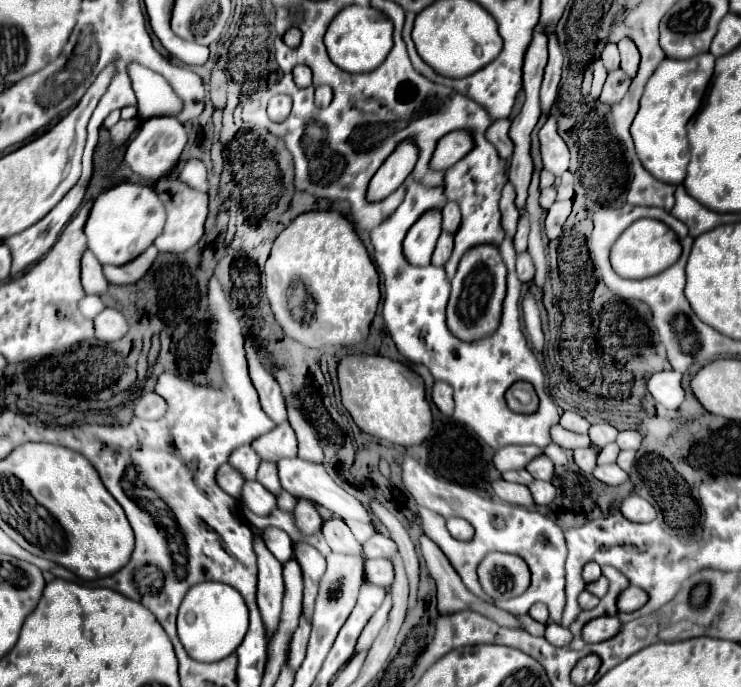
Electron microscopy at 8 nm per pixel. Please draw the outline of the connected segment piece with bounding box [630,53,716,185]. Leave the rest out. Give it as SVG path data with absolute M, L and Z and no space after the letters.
M702 53L700 57L692 57L688 61L664 59L646 83L644 95L640 99L640 111L630 131L634 137L638 159L648 173L652 173L654 177L660 175L658 181L680 185L686 177L686 165L690 161L686 125L702 105L702 97L714 73L714 61L716 59L710 53Z

